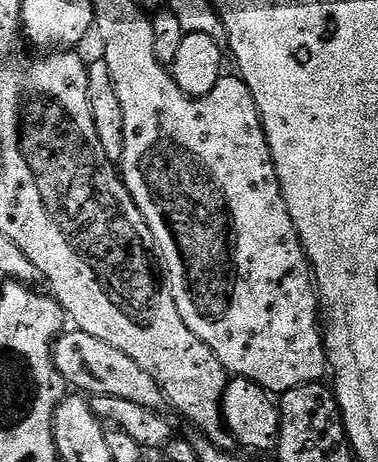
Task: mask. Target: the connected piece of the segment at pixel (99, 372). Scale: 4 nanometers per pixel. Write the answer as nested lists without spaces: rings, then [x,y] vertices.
[[[77,330],[63,331],[54,341],[52,349],[54,365],[64,377],[71,389],[90,396],[111,396],[124,398],[127,402],[136,402],[136,406],[144,406],[155,410],[161,409],[167,403],[162,388],[128,354],[116,350],[116,346],[108,346],[108,342],[100,342],[100,338],[92,338],[92,334],[84,334]]]

